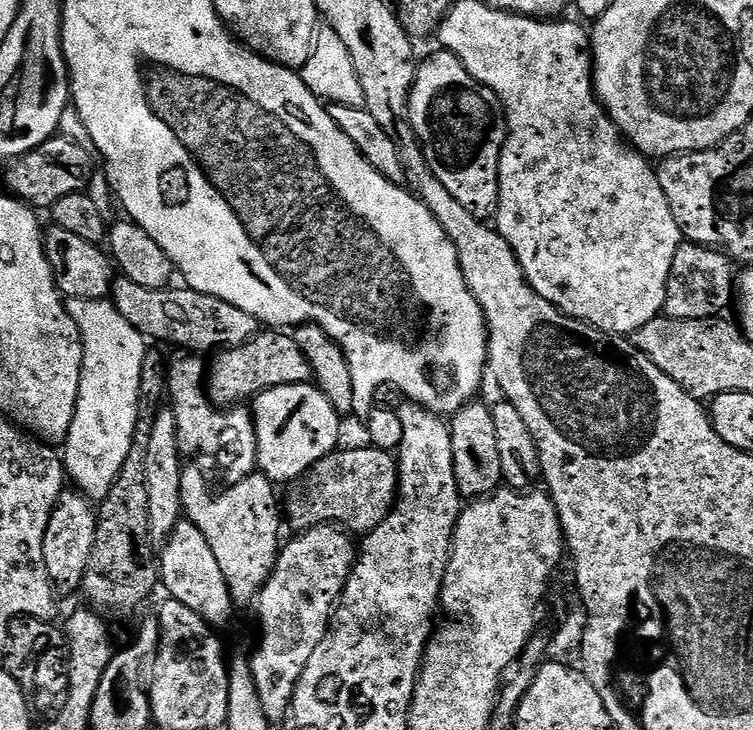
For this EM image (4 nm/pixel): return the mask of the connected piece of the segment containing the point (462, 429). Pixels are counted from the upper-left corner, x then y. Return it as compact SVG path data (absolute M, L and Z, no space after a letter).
M486 403L467 404L451 417L452 445L454 446L454 478L461 497L491 496L504 484L502 457L498 455L498 434L494 430L492 409Z

